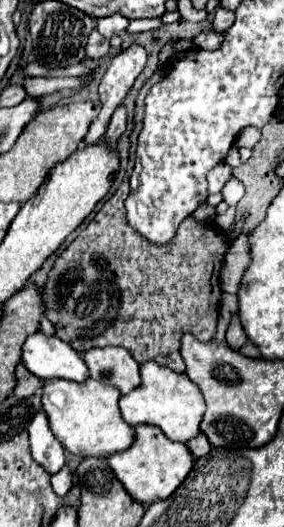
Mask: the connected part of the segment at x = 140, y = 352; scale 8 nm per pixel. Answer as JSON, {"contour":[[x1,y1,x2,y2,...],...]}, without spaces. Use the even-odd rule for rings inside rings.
{"contour":[[123,181,97,211,93,221,57,257,49,279,45,281,45,317,57,327,57,337,79,353,85,353,93,347,123,347,137,363,155,361,173,369,175,373,183,373,185,363,179,353,181,337,191,333,199,341,207,343,215,335,221,301,219,273,225,251,229,249,229,241,213,223,197,223,193,217,187,217,179,225,177,235,169,245,149,245,145,237,127,225,123,205,127,195,129,183]]}

